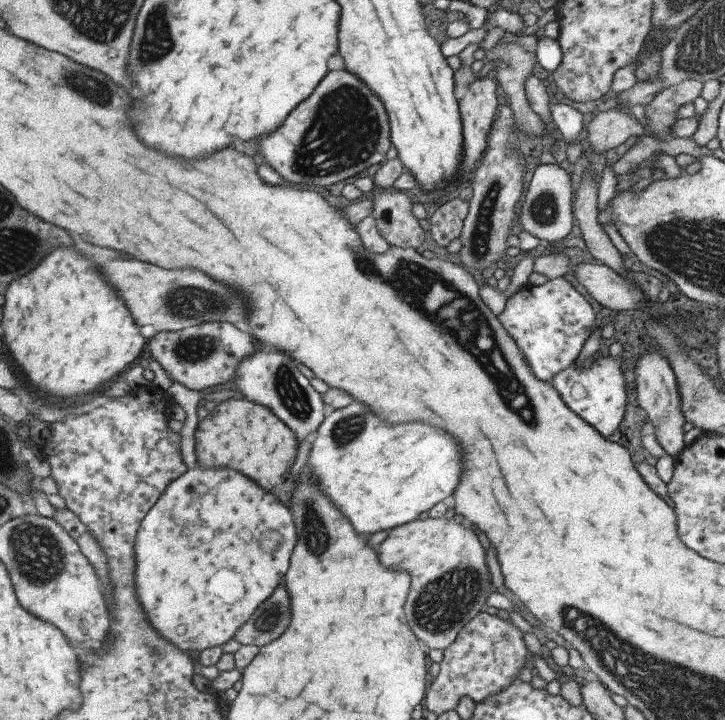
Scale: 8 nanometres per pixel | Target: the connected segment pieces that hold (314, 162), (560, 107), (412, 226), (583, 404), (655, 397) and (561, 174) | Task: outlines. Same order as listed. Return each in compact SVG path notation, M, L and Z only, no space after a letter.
M345 68L330 70L277 130L259 138L261 154L284 182L329 186L383 162L389 150L389 127L383 104L361 79Z
M548 104L549 114L553 124L557 126L556 132L559 132L561 139L565 141L573 140L573 138L582 138L583 128L587 122L586 112L581 115L575 108L562 104Z
M398 190L375 191L372 198L372 214L378 233L388 245L399 248L417 248L424 238L424 230L411 213L413 203Z
M600 356L592 362L589 368L577 367L573 364L567 368L556 372L554 377L550 378L551 386L558 392L561 400L571 409L583 422L586 422L594 428L604 439L613 434L613 431L624 417L626 410L626 382L624 381L622 371L622 360L619 357Z
M649 352L634 364L636 380L636 401L646 416L647 428L654 432L656 442L671 457L682 450L684 431L681 426L686 422L680 409L676 378L672 368L659 354Z
M552 159L541 161L527 184L527 192L518 207L518 225L545 242L559 242L571 232L571 190L570 173L554 164Z

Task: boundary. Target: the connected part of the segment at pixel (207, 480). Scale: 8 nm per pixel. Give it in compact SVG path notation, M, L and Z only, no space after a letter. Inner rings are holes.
M195 465L164 488L139 523L134 538L134 593L151 628L180 651L221 647L281 582L293 546L295 528L291 514L275 495L263 492L237 471L201 470ZM273 532L277 532L273 548L263 546L263 536Z

